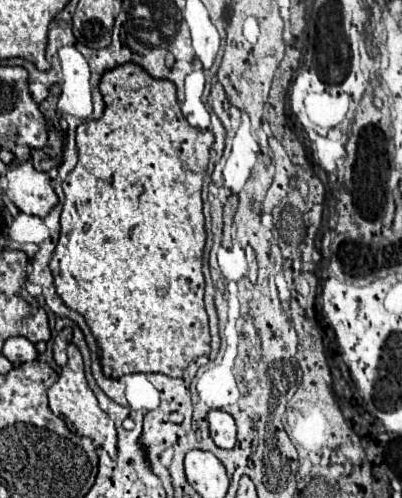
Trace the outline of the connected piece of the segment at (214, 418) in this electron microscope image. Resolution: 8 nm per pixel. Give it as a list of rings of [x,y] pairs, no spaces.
[[[218,409],[210,411],[208,423],[210,423],[210,437],[218,447],[232,449],[236,445],[236,423],[230,413]]]

